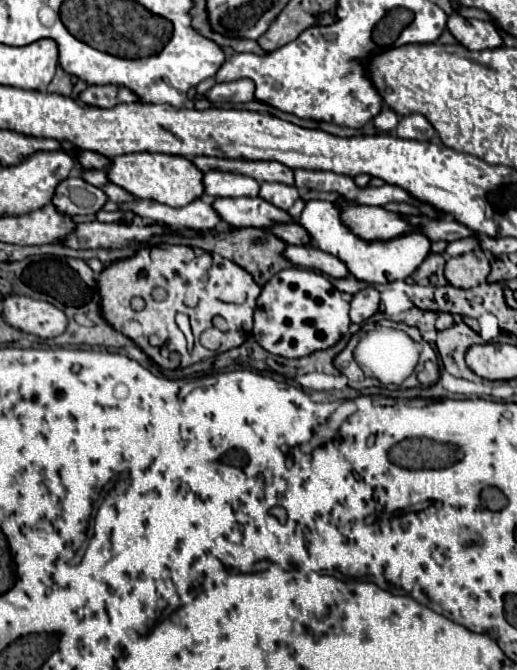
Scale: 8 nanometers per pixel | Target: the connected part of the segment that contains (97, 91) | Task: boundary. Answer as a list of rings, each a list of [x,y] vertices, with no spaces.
[[[105,84],[105,86],[87,86],[79,94],[79,100],[99,108],[113,108],[115,104],[121,104],[121,102],[137,102],[139,96],[125,86]]]

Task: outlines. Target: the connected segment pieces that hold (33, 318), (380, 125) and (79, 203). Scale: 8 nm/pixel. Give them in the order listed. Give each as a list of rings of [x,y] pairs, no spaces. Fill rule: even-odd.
[[[9,294],[3,298],[3,318],[17,330],[35,334],[39,338],[55,338],[67,326],[65,314],[49,302],[31,296]]]
[[[385,106],[385,108],[375,116],[375,120],[373,120],[373,124],[375,124],[375,128],[377,128],[379,132],[395,130],[397,122],[399,122],[399,116],[397,116],[397,112],[391,110],[389,106]]]
[[[71,176],[57,186],[51,202],[57,212],[65,216],[97,214],[107,204],[107,196],[101,188],[85,182],[81,176]]]

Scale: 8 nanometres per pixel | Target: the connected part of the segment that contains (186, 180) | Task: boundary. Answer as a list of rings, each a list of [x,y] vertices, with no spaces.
[[[151,152],[115,156],[111,160],[111,168],[107,176],[109,176],[109,182],[125,188],[135,198],[149,198],[149,200],[175,206],[175,208],[187,206],[191,200],[201,198],[205,194],[203,172],[185,156],[151,154]]]

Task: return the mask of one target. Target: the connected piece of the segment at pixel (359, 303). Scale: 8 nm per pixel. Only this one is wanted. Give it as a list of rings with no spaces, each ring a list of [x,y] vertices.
[[[373,286],[359,290],[351,300],[351,322],[363,324],[379,310],[379,292]]]

